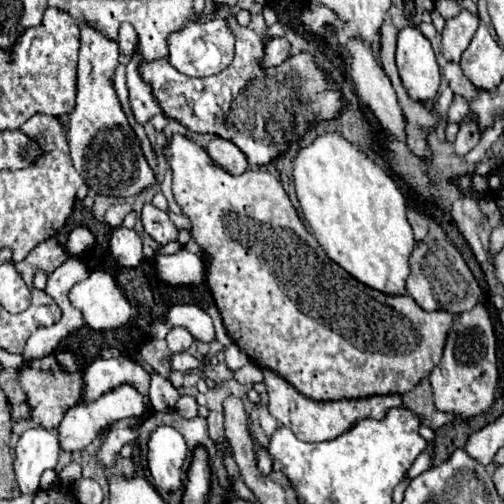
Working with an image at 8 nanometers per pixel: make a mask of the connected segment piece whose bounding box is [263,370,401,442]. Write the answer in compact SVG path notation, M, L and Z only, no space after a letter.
M263 370L265 374L265 386L269 394L269 412L279 420L279 424L287 426L293 430L293 434L303 440L303 442L325 442L341 436L347 432L357 420L363 418L375 418L381 420L387 410L401 406L401 396L399 394L389 394L389 396L369 396L369 398L359 398L359 400L337 400L337 402L315 402L311 398L305 398L301 392L297 392L285 378L277 376L271 370Z

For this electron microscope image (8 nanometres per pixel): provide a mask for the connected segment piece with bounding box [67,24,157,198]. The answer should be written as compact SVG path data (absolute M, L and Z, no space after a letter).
M81 24L81 50L77 72L77 106L69 116L67 142L75 170L85 178L89 190L101 196L131 198L149 190L157 180L149 168L141 144L129 126L129 120L119 104L113 76L119 64L117 42L107 40L89 24Z

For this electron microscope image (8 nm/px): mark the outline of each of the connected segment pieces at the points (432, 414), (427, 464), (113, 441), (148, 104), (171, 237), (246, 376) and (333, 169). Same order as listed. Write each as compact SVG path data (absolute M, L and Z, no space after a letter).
M421 380L421 384L417 384L417 388L413 388L411 392L403 394L403 406L413 410L421 422L433 430L441 428L443 424L453 420L451 412L439 412L433 404L433 392L431 392L431 384L429 380Z
M419 456L407 474L409 474L411 478L415 478L415 476L419 476L421 472L429 470L431 466L433 466L433 456Z
M125 418L115 422L109 428L109 436L99 450L99 460L105 468L111 468L115 464L115 456L125 444L133 444L137 440L139 424L141 424L141 418Z
M137 50L131 58L131 62L127 64L127 86L129 86L129 102L135 114L135 120L139 124L145 124L147 120L151 120L155 114L161 112L153 90L149 88L149 84L141 78L139 74L139 66L141 66L141 52Z
M143 204L139 218L141 218L141 222L143 222L145 232L147 232L159 246L177 240L179 228L171 222L171 218L167 216L165 210L155 208L153 204Z
M247 364L239 370L233 372L233 378L239 382L239 384L255 384L255 382L261 382L263 376L261 376L261 370L255 366L255 364Z
M339 132L319 134L311 144L301 146L293 158L293 184L301 212L327 256L345 268L353 278L381 290L385 294L405 294L405 280L409 276L409 256L415 240L405 218L405 196L395 180L377 166L365 152Z

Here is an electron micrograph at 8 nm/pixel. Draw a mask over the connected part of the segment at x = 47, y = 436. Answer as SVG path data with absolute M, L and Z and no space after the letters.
M41 426L29 428L17 442L15 450L15 474L23 494L39 490L39 478L43 470L55 468L59 458L57 434Z

